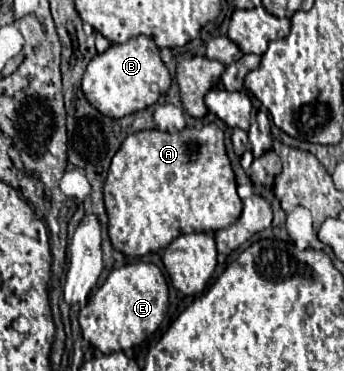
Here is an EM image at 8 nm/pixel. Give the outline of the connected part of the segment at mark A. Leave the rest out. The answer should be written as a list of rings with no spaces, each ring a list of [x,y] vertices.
[[[209,123],[203,129],[185,127],[179,133],[165,133],[159,129],[139,131],[125,139],[103,185],[103,201],[107,209],[107,231],[113,247],[129,257],[143,257],[147,253],[163,251],[179,233],[215,233],[233,225],[241,215],[241,199],[237,195],[235,173],[225,153],[223,131]]]

